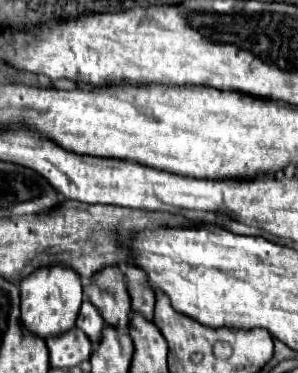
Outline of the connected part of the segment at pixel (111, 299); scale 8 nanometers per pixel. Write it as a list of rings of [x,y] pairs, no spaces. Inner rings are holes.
[[[110,265],[94,273],[92,283],[84,291],[106,323],[116,329],[128,329],[128,315],[132,307],[120,267]]]

